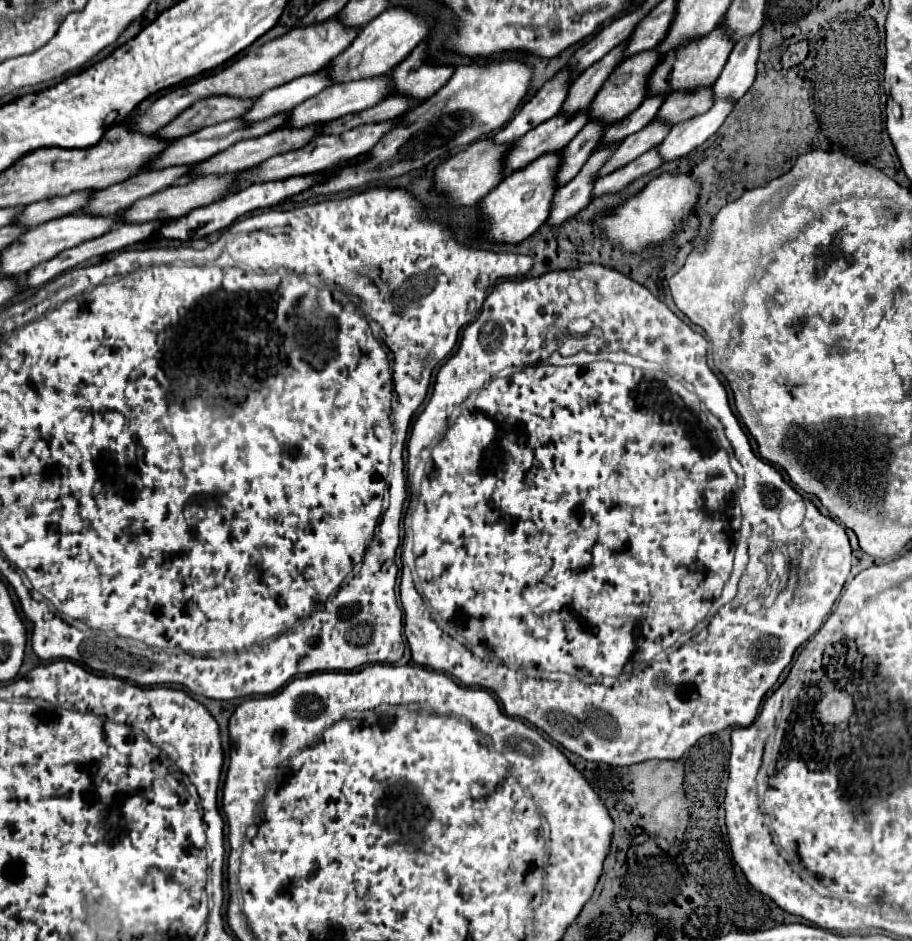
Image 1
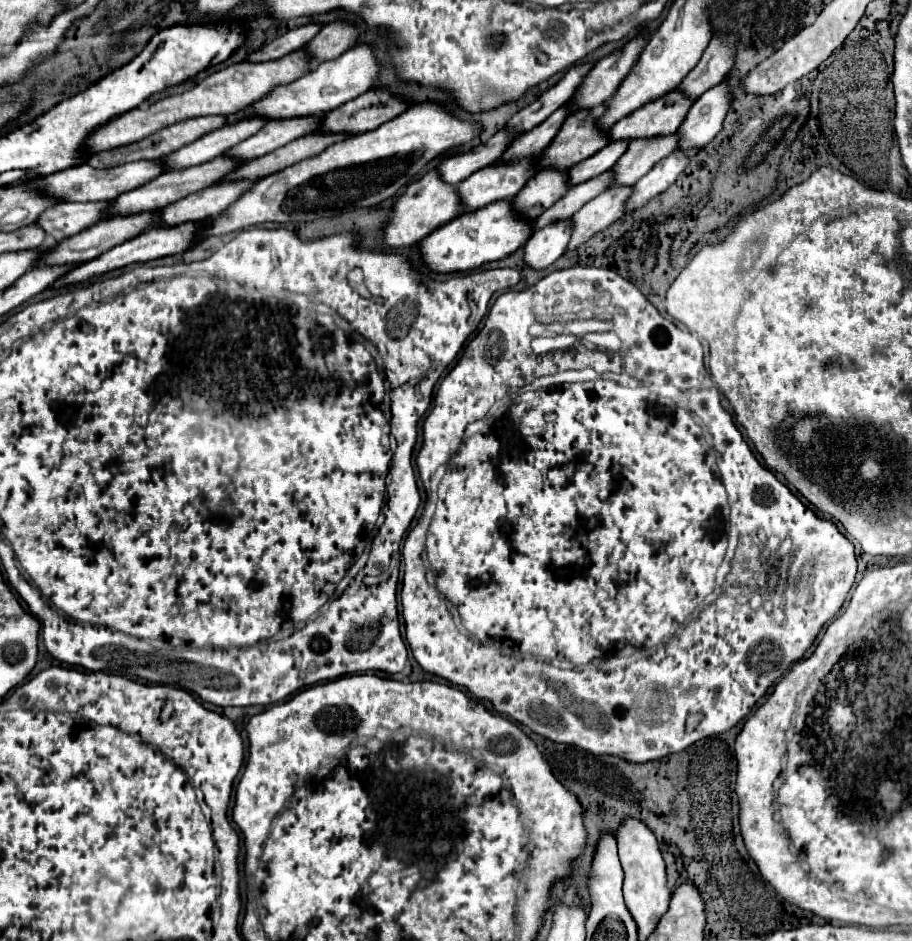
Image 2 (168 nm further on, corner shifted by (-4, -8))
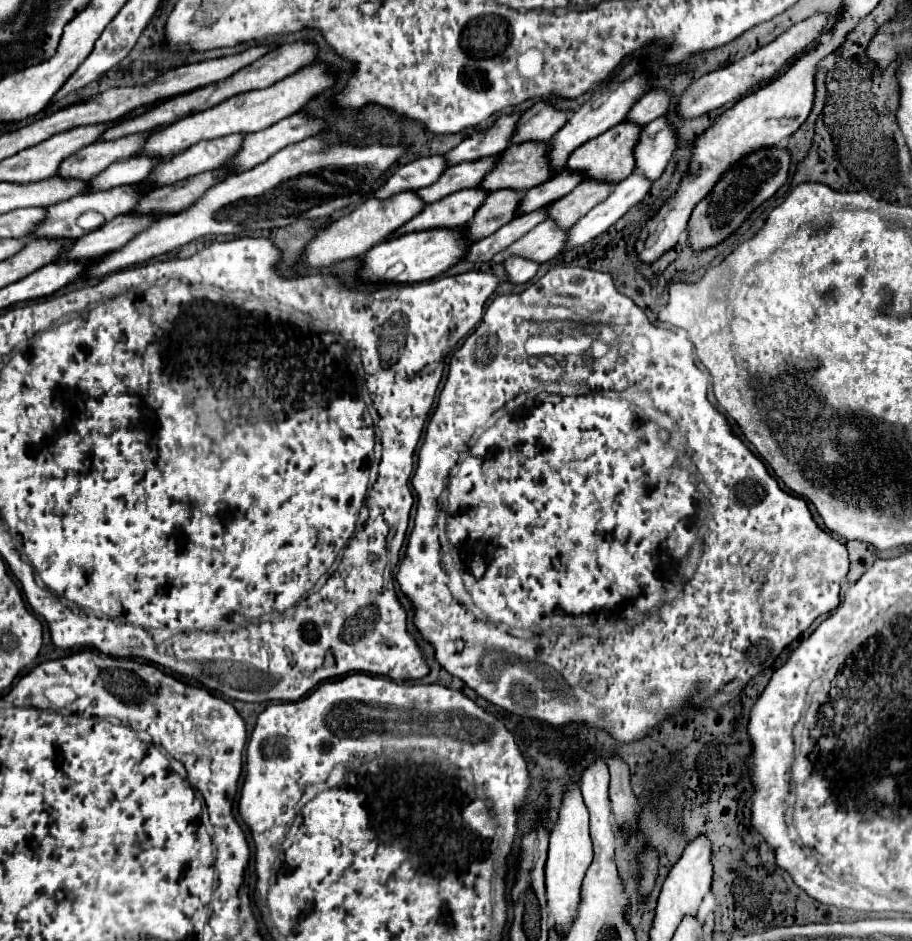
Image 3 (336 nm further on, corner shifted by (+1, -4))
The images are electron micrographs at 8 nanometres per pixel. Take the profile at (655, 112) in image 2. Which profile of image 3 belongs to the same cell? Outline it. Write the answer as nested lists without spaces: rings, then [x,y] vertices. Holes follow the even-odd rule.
[[[621,122],[617,126],[613,126],[613,130],[607,130],[605,134],[585,142],[585,146],[579,146],[567,160],[569,168],[581,170],[585,174],[585,178],[597,178],[597,180],[609,180],[609,182],[619,182],[623,178],[627,178],[633,168],[635,168],[635,158],[633,158],[633,150],[637,146],[637,138],[641,138],[641,124],[635,122]]]

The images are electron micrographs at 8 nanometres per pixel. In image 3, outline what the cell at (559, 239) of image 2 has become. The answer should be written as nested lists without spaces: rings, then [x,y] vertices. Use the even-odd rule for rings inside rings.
[[[511,256],[505,260],[505,268],[507,268],[507,276],[511,282],[523,284],[523,282],[529,282],[537,274],[539,262],[523,258],[523,256]]]

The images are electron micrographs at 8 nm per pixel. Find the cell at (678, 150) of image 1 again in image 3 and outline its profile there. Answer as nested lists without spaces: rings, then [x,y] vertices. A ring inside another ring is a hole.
[[[633,172],[629,178],[621,180],[615,186],[615,190],[609,194],[609,198],[599,202],[599,206],[595,206],[589,214],[585,214],[585,218],[581,218],[569,230],[567,250],[581,246],[581,244],[593,240],[595,236],[603,234],[621,216],[625,216],[629,212],[629,208],[639,204],[645,198],[645,194],[651,190],[651,186],[653,186],[653,180],[645,178],[639,172]]]

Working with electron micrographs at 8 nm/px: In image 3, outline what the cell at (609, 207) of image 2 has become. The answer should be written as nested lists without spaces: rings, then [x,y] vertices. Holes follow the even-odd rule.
[[[545,220],[539,226],[535,226],[529,234],[525,234],[521,240],[517,240],[513,246],[499,252],[491,262],[499,264],[513,254],[529,256],[535,262],[553,260],[565,248],[561,246],[561,242],[567,242],[565,240],[567,236],[569,236],[569,230],[561,230],[561,226],[557,226],[553,220]]]

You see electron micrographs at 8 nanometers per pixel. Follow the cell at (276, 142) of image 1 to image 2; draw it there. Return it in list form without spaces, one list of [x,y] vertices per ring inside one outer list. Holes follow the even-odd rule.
[[[218,156],[212,162],[206,162],[202,166],[192,166],[186,170],[174,170],[174,172],[164,172],[158,178],[138,186],[138,190],[130,190],[126,194],[120,194],[114,200],[114,206],[110,206],[110,214],[106,214],[108,218],[112,218],[114,214],[136,214],[136,212],[146,212],[146,210],[160,210],[172,202],[178,202],[180,198],[186,198],[188,194],[194,194],[198,190],[204,190],[212,184],[216,184],[222,176],[226,176],[230,170],[234,170],[236,164],[230,162],[230,158]]]

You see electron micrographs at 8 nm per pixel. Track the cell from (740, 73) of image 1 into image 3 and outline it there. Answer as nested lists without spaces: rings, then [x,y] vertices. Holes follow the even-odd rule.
[[[661,116],[645,124],[641,140],[635,148],[635,168],[651,180],[657,180],[667,168],[673,152],[679,146],[679,132],[669,124],[667,116]]]

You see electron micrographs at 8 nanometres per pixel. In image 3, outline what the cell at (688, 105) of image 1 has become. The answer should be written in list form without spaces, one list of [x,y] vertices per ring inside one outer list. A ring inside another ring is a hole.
[[[583,180],[579,186],[575,186],[575,190],[571,190],[565,198],[557,200],[549,208],[549,218],[553,218],[563,228],[571,228],[593,206],[597,206],[603,198],[607,198],[613,188],[615,182]]]

